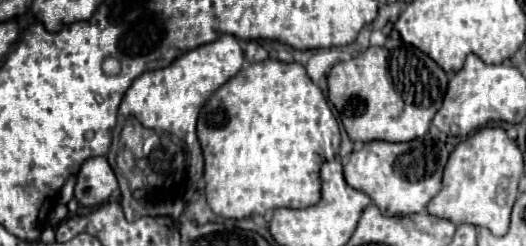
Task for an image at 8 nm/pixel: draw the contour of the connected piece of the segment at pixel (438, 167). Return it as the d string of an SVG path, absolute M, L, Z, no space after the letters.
M430 134L410 142L372 140L366 142L362 150L352 152L348 164L344 166L344 176L352 188L368 194L372 202L382 208L382 212L390 212L390 216L406 216L406 212L424 212L428 202L438 194L442 188L446 156L448 150L444 148L444 142L440 152Z

